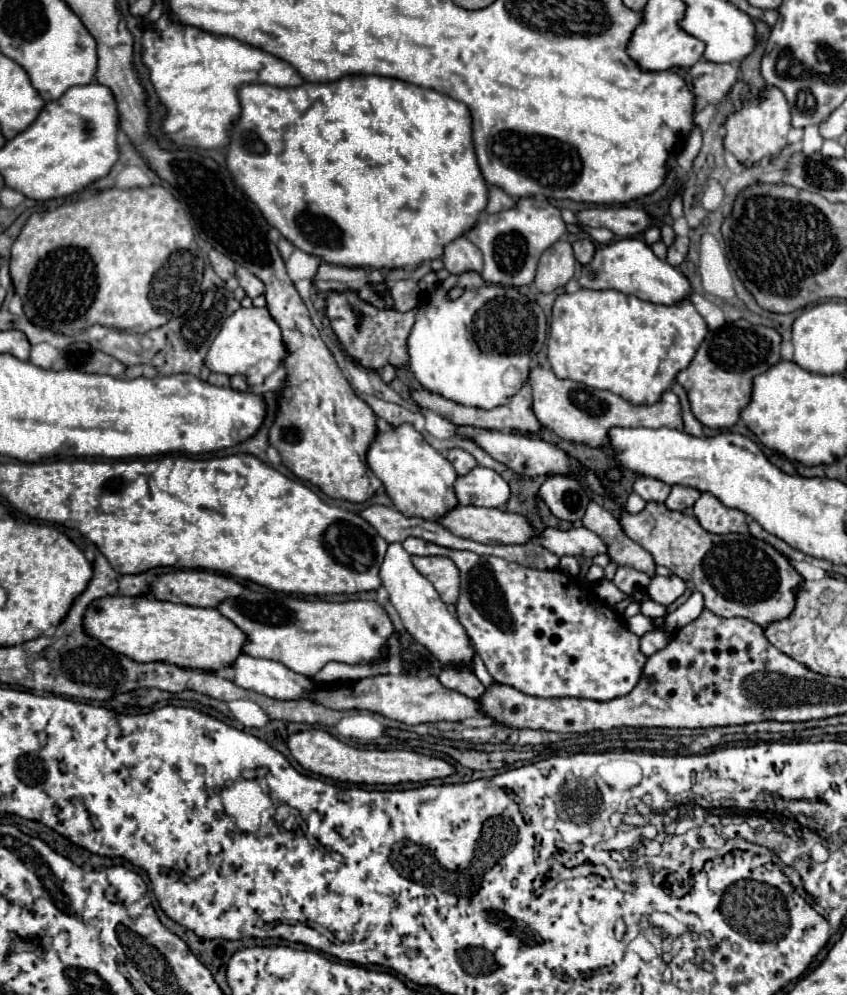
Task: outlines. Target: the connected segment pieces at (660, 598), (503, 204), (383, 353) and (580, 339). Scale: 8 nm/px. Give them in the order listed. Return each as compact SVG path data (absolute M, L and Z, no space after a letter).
M671 575L671 577L653 577L649 587L647 587L647 595L655 603L661 603L661 605L669 607L677 597L681 597L685 593L685 589L687 587L685 587L683 579L679 579L677 575Z
M489 185L489 197L487 197L485 213L495 213L495 211L501 211L501 209L507 209L507 207L511 207L511 203L515 203L513 197L509 197L509 195L507 195L505 191L501 191L499 187Z
M343 291L343 293L327 293L327 315L331 319L333 331L343 345L343 349L361 365L371 369L381 369L383 365L403 365L407 363L407 335L415 321L415 309L407 313L399 313L395 309L381 311L373 305L361 301L355 293Z
M579 289L577 293L563 293L555 299L547 341L547 359L555 375L561 379L573 379L595 389L613 391L633 405L651 405L671 387L675 375L691 363L705 335L707 323L689 299L681 299L675 305L655 305L613 289Z

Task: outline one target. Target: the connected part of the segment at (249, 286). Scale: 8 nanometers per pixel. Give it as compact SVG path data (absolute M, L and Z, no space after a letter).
M239 267L239 269L237 269L237 281L239 281L239 285L245 289L245 293L247 293L251 299L255 299L255 297L259 297L259 295L265 293L263 281L257 279L257 277L255 277L249 269L245 269L245 267Z

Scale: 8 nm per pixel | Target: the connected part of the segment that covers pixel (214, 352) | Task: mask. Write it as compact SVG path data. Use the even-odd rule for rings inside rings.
M249 307L235 311L221 327L219 335L211 343L211 349L205 357L205 365L223 375L245 375L249 387L261 385L285 359L289 351L285 347L281 329L271 317L267 307Z

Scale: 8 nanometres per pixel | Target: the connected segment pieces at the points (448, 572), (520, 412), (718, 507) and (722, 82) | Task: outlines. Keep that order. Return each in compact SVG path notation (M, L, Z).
M411 557L415 569L427 577L443 603L457 603L459 597L459 569L447 557Z
M525 383L521 387L519 393L515 393L507 405L501 405L501 407L495 407L495 409L477 409L477 407L465 407L465 405L459 405L459 403L453 403L441 395L435 395L431 391L425 391L425 389L417 389L417 391L411 391L411 399L421 407L421 409L429 409L433 413L439 413L443 417L447 417L449 421L453 421L455 425L469 425L469 427L477 427L477 429L489 429L489 431L501 431L501 429L513 429L513 431L519 431L519 433L535 433L541 423L535 419L533 411L531 411L531 387Z
M701 493L693 509L701 527L711 533L747 533L747 515L725 507L711 493Z
M699 61L685 71L685 81L695 93L695 113L705 109L705 105L719 103L737 79L737 67L731 63L707 63Z

